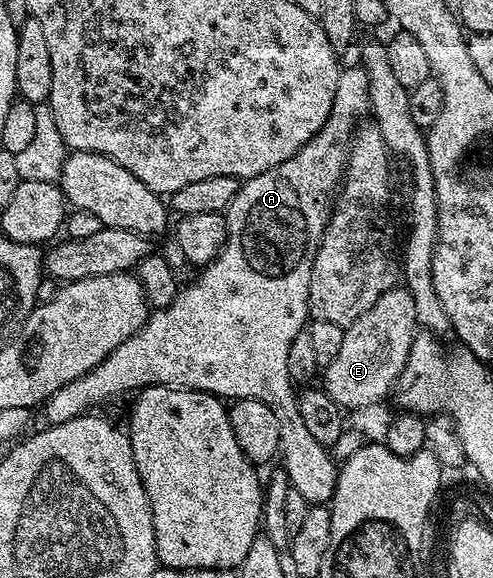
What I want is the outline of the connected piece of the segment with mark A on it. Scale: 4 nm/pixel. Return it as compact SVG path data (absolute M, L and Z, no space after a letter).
M354 65L354 67L343 66L338 72L336 97L332 101L332 113L328 117L328 121L324 121L322 128L295 155L288 157L288 161L284 161L280 165L276 165L256 177L245 180L239 186L236 197L224 212L226 216L226 240L224 241L222 250L218 253L218 258L201 268L197 272L198 280L195 283L188 284L183 291L181 288L167 307L151 310L147 314L146 324L136 333L132 333L132 337L128 337L128 341L124 341L124 345L116 345L116 349L112 349L112 353L108 357L104 357L104 361L100 361L100 365L96 365L88 373L84 373L84 377L80 377L76 381L68 381L68 385L56 389L56 393L52 393L52 397L47 399L44 404L44 410L46 410L45 422L49 426L55 427L64 421L72 421L76 417L87 414L91 409L97 408L94 407L97 403L106 403L109 399L116 398L117 395L122 394L124 391L134 393L144 387L179 387L180 389L188 389L189 391L206 391L210 395L218 396L223 401L259 399L269 405L272 413L276 413L276 421L280 421L280 437L282 438L280 460L282 459L283 465L286 466L284 468L284 474L292 490L300 493L300 497L304 497L304 501L311 505L329 504L336 489L339 464L337 462L334 463L333 457L330 456L331 452L323 447L320 441L316 441L316 437L312 437L312 433L308 433L308 429L304 425L304 417L300 417L296 390L294 391L294 383L290 380L290 350L294 347L294 338L297 335L299 338L303 334L304 328L308 323L308 316L310 315L312 265L318 252L318 246L322 243L322 238L326 232L326 223L330 219L332 210L332 200L335 198L336 192L339 190L346 173L346 159L350 156L350 140L356 134L356 128L363 118L361 115L363 114L365 116L369 110L370 94L368 93L368 77L366 76L365 69L361 65Z

